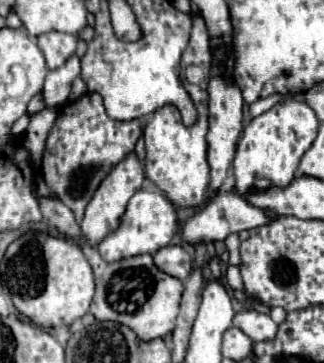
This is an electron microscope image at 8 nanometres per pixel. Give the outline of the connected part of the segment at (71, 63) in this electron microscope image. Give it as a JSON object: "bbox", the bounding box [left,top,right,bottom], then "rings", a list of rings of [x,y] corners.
{"bbox":[44,56,80,108],"rings":[[[72,56],[62,68],[50,70],[44,82],[44,104],[46,108],[60,108],[68,102],[68,94],[70,94],[70,86],[74,82],[74,78],[80,76],[80,58]]]}

